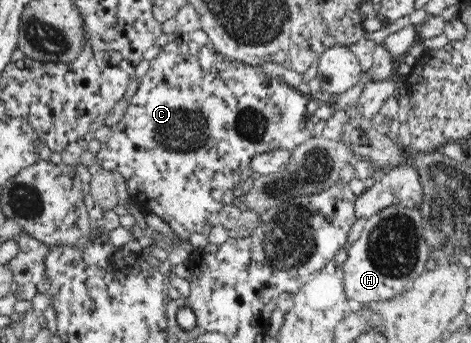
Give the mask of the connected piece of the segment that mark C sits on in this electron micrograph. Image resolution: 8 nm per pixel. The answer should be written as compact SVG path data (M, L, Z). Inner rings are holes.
M201 29L190 33L177 33L174 40L170 42L170 44L162 47L160 54L150 62L148 72L141 79L138 79L140 86L136 94L134 94L134 97L129 100L130 106L127 107L127 111L122 119L111 127L112 135L110 139L100 147L99 152L95 155L98 161L98 167L106 172L111 172L112 174L126 178L128 194L133 196L136 202L140 202L140 206L145 206L152 214L156 214L156 216L160 217L170 227L171 231L186 245L189 236L194 232L208 235L214 228L220 229L220 210L222 210L222 206L224 206L224 204L222 204L222 198L224 198L224 194L226 194L228 190L232 190L232 188L236 188L236 186L240 184L242 168L250 167L250 162L254 156L277 149L291 151L305 140L314 137L318 132L318 127L324 121L328 120L336 110L348 110L349 107L357 107L357 104L363 99L365 85L372 80L369 72L364 73L362 80L350 91L333 98L329 97L325 102L317 101L312 98L312 95L306 96L302 94L296 86L292 87L289 85L282 76L269 78L269 75L266 74L264 68L261 66L249 66L248 64L239 61L236 62L232 58L219 54L212 47L208 36Z

